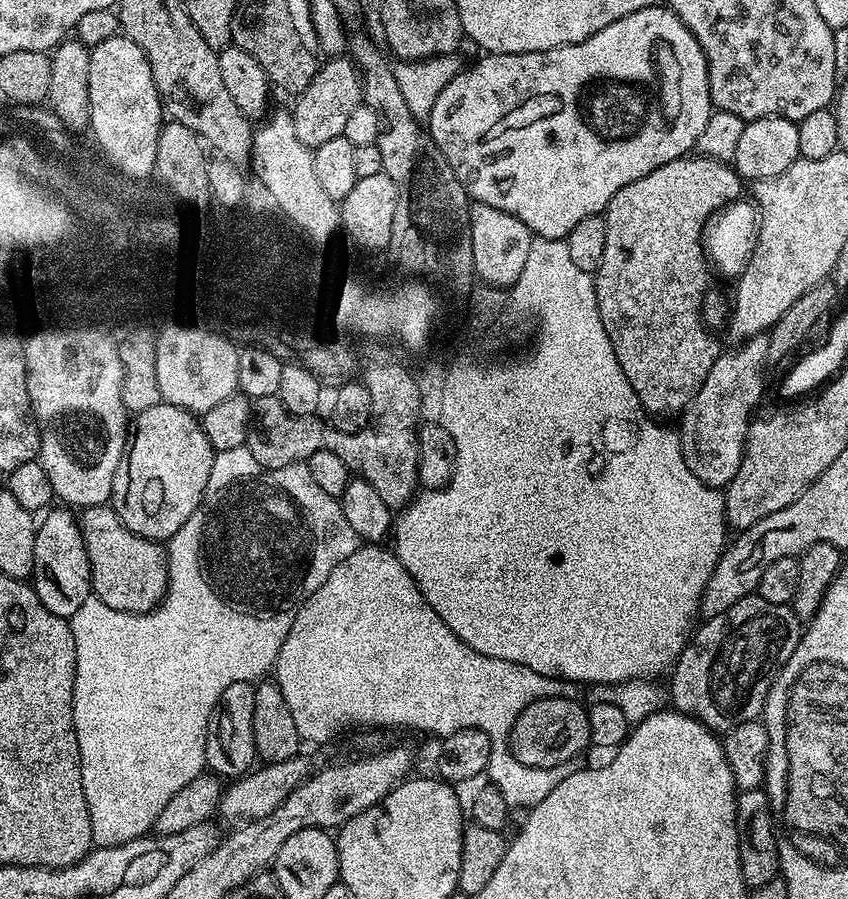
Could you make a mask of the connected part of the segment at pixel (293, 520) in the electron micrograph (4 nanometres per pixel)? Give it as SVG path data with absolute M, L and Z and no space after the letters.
M246 446L235 448L213 455L210 482L206 482L202 502L196 507L194 514L186 518L182 530L175 532L172 539L167 541L168 590L164 593L164 599L152 611L139 614L110 614L106 602L102 602L94 594L82 602L82 606L70 617L76 647L72 717L80 751L82 790L86 794L92 843L95 847L113 848L115 844L137 840L153 831L156 819L160 817L162 810L166 810L170 798L174 798L174 794L178 794L182 786L186 786L195 776L205 771L204 759L208 756L208 740L210 744L210 721L226 686L234 686L234 682L259 681L275 669L282 642L286 642L286 634L290 634L290 626L294 626L296 609L306 598L310 598L310 594L314 594L314 590L318 590L318 586L322 586L322 582L326 582L326 578L330 578L330 570L334 570L338 562L346 562L346 558L350 558L350 554L354 554L361 544L361 539L350 528L349 522L346 522L341 501L325 494L314 483L314 478L310 478L307 463L287 464L284 468L263 468Z

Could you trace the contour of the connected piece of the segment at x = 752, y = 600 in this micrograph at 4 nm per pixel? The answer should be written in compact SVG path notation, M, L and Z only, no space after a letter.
M753 594L701 625L671 669L671 707L700 720L717 734L729 732L742 722L760 720L773 673L794 654L802 621L789 605L766 602L766 598Z

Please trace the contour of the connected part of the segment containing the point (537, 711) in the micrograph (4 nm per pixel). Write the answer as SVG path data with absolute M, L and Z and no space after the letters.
M567 695L547 696L522 710L508 735L508 747L522 766L563 768L590 744L590 722L587 707Z

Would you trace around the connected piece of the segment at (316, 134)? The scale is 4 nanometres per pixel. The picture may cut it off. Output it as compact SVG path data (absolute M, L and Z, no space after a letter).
M351 59L328 60L321 63L314 74L310 86L295 97L296 105L290 111L294 122L295 133L300 142L315 150L322 142L330 142L330 138L344 135L346 118L355 108L362 104L362 76Z

